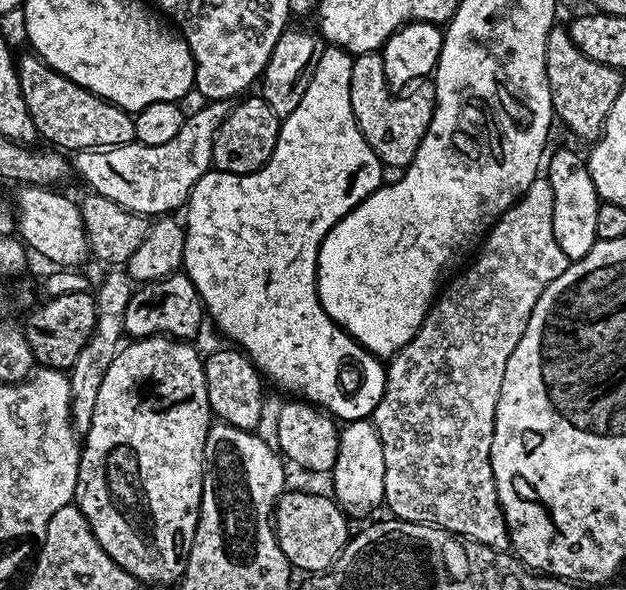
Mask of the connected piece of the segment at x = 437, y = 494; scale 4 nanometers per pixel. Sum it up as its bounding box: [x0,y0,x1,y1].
[370,176,569,548]

